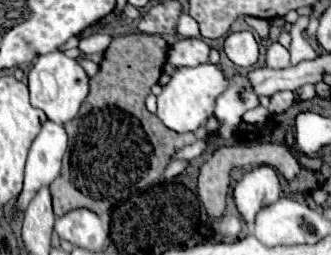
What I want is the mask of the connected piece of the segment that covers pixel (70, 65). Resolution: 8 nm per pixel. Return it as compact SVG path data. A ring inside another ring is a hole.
M62 52L42 54L34 62L32 70L28 72L28 90L30 90L30 104L46 114L48 120L56 124L66 124L74 114L78 114L86 94L88 94L88 76L78 60L64 56Z

